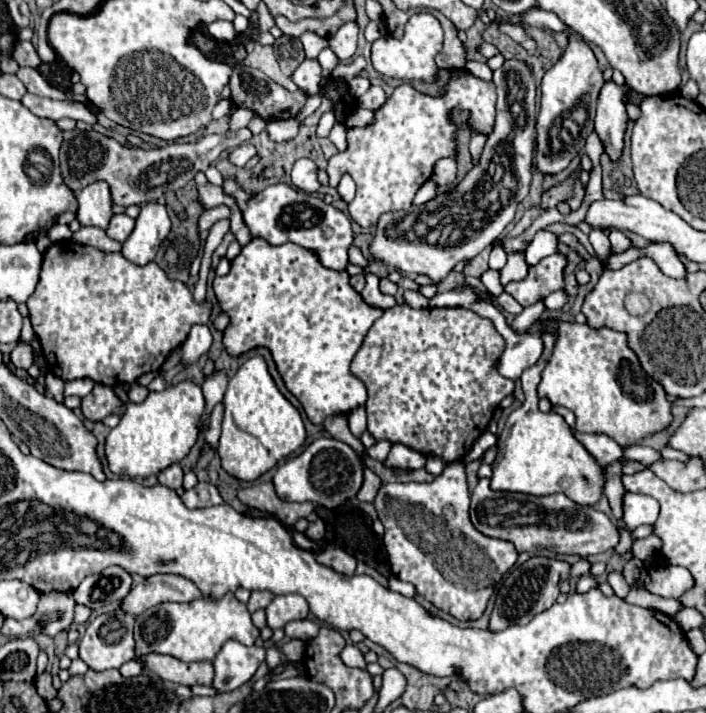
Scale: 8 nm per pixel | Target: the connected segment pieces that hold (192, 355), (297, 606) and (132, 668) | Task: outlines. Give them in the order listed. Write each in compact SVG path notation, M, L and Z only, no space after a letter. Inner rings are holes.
M194 325L182 345L181 363L185 367L194 365L212 345L212 335L206 325Z
M276 595L274 601L266 607L266 617L268 617L268 627L280 629L290 621L306 619L310 615L308 603L300 595Z
M130 659L126 661L122 667L120 667L120 673L124 677L136 677L136 675L142 675L144 673L144 663L140 659Z

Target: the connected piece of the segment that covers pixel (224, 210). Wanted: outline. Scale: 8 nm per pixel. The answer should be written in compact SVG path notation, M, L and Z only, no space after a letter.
M220 205L220 207L212 207L208 211L204 211L200 217L198 217L198 235L200 235L200 251L204 251L204 245L206 245L206 237L210 233L210 227L218 221L218 219L228 219L230 217L230 207L226 205Z

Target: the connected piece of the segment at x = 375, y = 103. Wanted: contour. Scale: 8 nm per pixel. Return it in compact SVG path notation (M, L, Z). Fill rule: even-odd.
M372 85L372 87L366 91L366 95L358 97L358 105L364 107L364 109L370 109L370 111L378 109L384 101L386 101L386 93L384 93L384 89L382 89L380 85Z

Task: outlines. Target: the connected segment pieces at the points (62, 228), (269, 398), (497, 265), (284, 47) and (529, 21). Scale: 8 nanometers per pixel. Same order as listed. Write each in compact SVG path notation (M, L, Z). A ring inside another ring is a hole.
M54 225L50 229L50 241L62 241L62 239L70 239L72 237L72 231L68 225Z
M262 357L248 359L236 371L226 387L222 405L222 435L216 451L222 469L240 481L256 481L280 459L294 453L306 439L304 423L298 409L276 389Z
M494 245L490 253L490 269L500 271L504 265L506 265L506 251L500 245Z
M282 35L274 41L274 53L276 53L280 69L286 77L290 77L298 69L298 65L306 59L300 39L292 39L286 35Z
M530 9L522 15L522 23L528 25L528 27L538 27L538 29L552 29L552 31L568 31L570 29L550 11L544 11L544 9Z

